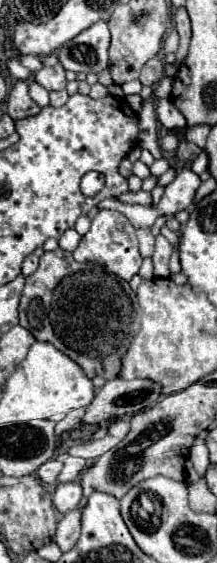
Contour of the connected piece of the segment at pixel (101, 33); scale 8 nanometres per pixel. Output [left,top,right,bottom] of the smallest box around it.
[58,21,110,73]

